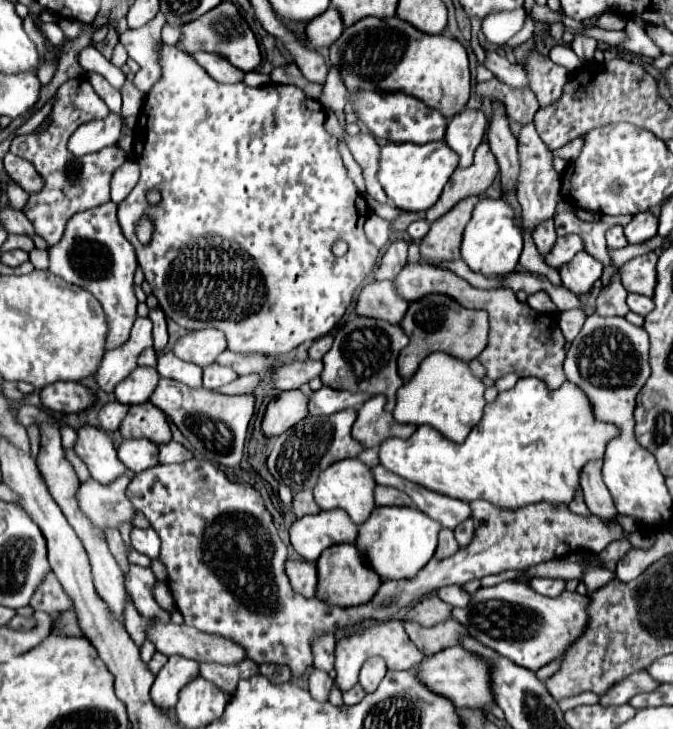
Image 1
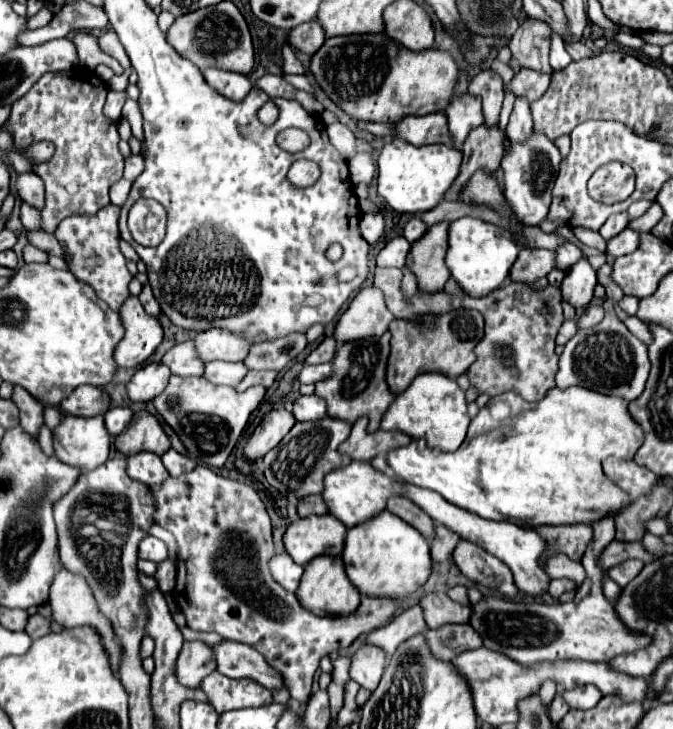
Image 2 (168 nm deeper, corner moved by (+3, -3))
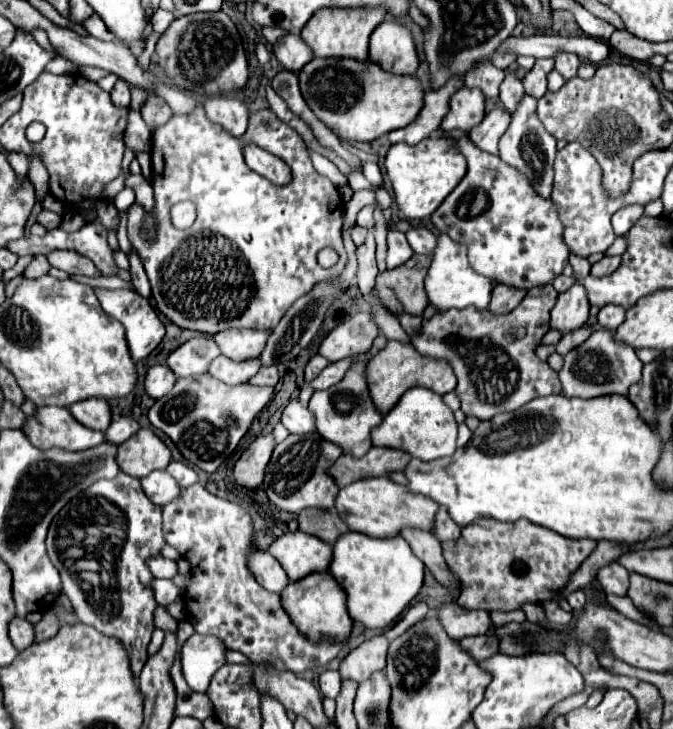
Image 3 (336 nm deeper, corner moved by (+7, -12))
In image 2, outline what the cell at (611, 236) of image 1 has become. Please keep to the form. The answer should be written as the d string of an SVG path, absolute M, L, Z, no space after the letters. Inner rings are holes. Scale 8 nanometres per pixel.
M623 211L623 213L617 213L617 215L611 215L607 221L605 221L605 225L601 227L601 235L603 235L603 239L613 239L615 235L619 235L625 227L627 227L627 223L629 223L629 215L627 215L627 211Z

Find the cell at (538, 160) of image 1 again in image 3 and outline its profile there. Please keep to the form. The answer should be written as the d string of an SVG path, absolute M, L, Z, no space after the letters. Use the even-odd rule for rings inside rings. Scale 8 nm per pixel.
M509 72L507 78L505 78L503 84L501 84L499 102L501 102L501 106L503 106L509 114L515 114L515 110L517 110L517 106L519 106L519 102L521 102L521 96L525 96L523 84L521 84L521 80L519 80L517 74Z

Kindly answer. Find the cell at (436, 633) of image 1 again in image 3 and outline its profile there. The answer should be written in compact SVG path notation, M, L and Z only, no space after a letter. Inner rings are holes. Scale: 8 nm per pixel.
M467 636L457 642L469 656L473 656L477 662L485 660L493 654L497 654L497 644L489 640L489 636Z

